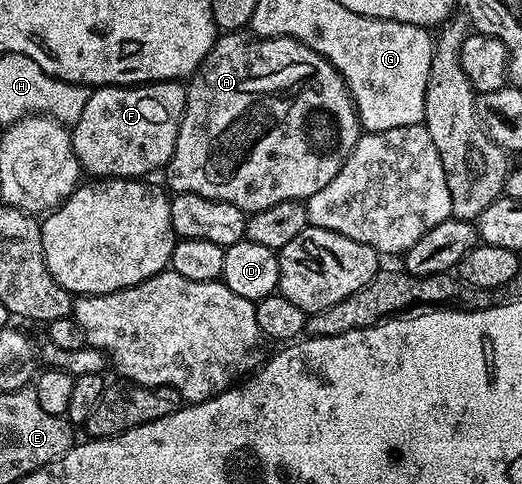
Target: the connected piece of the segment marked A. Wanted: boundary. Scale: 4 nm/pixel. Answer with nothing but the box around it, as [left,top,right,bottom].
[166,31,362,215]

